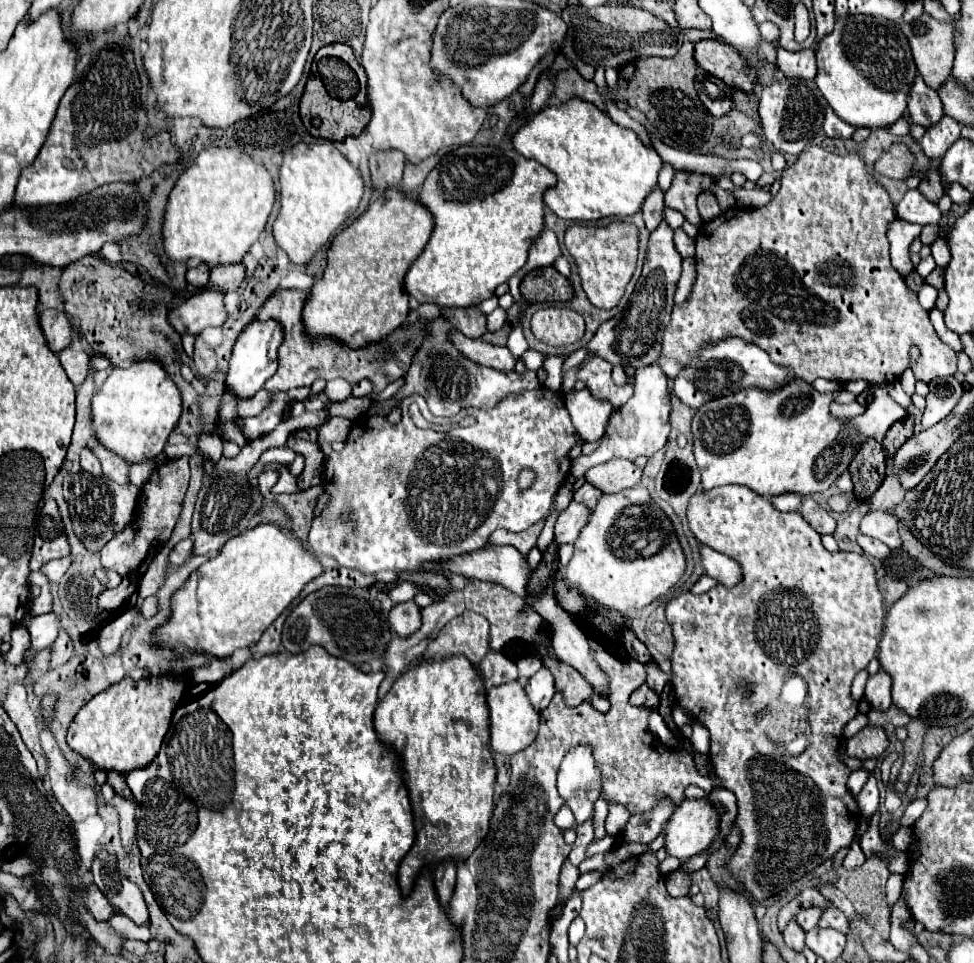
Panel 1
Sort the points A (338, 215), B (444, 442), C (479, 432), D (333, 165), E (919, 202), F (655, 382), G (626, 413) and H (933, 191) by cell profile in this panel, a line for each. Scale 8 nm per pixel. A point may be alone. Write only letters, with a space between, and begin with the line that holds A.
A D
B C
E
F G
H

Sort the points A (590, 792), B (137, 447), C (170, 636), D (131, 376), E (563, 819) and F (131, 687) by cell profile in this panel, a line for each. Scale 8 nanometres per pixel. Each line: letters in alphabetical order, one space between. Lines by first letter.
A
B D
C
E
F

